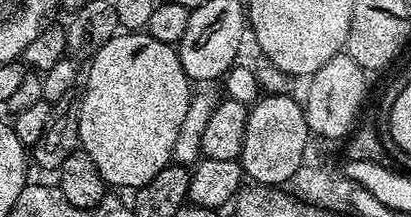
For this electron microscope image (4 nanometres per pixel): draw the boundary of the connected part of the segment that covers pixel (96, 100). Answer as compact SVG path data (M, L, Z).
M145 30L119 31L111 40L101 44L95 52L98 53L95 54L94 61L90 64L90 73L86 76L86 93L80 96L78 105L78 142L81 151L86 152L88 158L92 158L92 162L96 162L96 170L100 170L100 174L106 180L107 185L114 187L115 184L118 188L137 190L143 188L148 182L155 180L157 176L163 175L167 164L171 163L176 146L176 134L180 134L180 125L184 122L184 114L188 114L192 82L184 74L184 66L180 66L177 47L164 42L156 42L156 38L152 38L149 32Z

